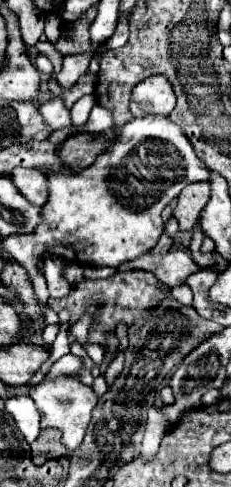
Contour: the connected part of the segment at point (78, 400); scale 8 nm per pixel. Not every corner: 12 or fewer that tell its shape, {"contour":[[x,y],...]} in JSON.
{"contour":[[72,379],[42,381],[30,393],[40,425],[82,445],[98,395]]}

